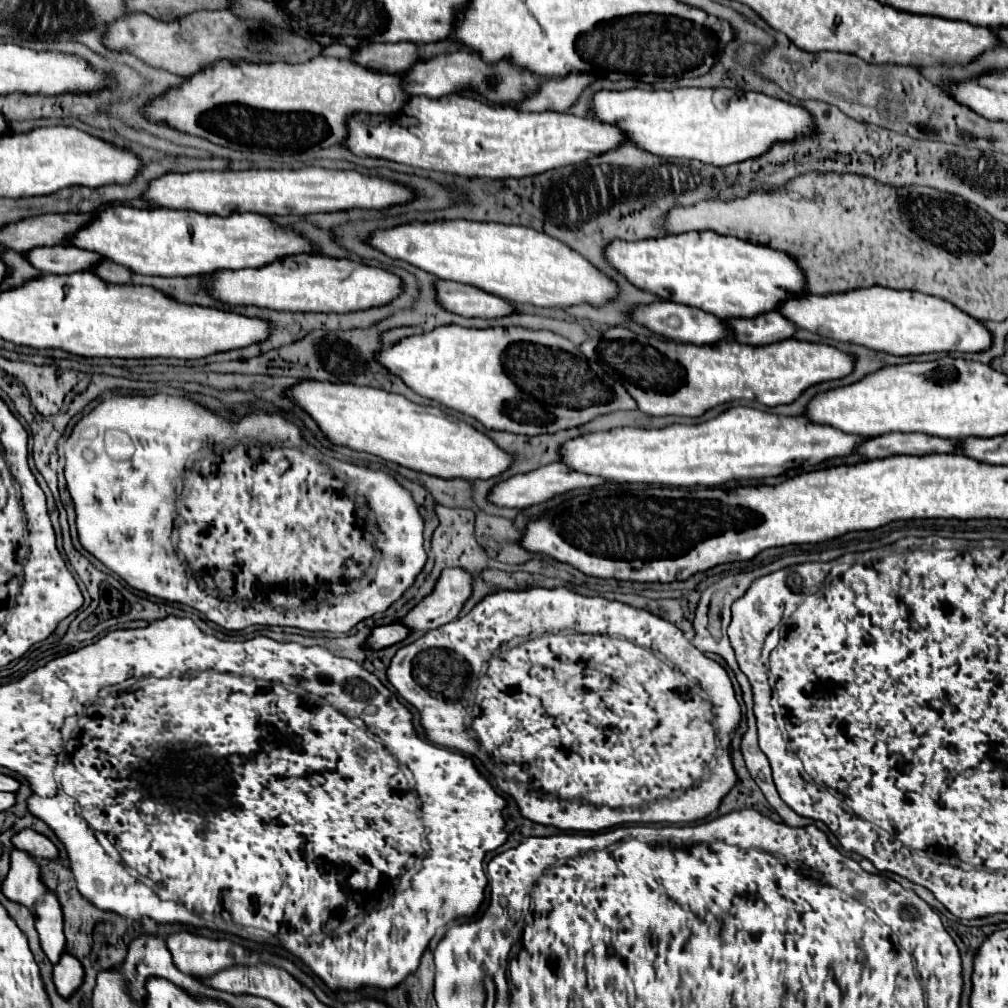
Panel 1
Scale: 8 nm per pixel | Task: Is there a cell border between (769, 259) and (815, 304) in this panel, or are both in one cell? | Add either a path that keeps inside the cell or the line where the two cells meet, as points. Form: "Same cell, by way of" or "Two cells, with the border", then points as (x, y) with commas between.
Two cells, with the border (779, 310), (780, 306), (784, 302), (787, 302), (789, 299), (795, 298), (796, 296), (807, 296), (809, 293)

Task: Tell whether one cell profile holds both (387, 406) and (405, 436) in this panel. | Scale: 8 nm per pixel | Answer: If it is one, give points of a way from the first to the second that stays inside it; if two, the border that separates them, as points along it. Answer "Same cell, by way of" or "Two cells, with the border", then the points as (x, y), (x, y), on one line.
Same cell, by way of (388, 425)

